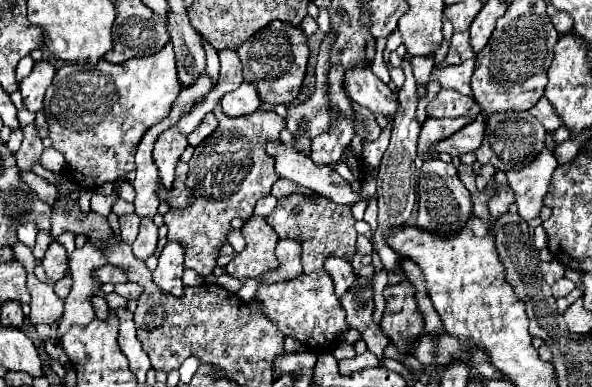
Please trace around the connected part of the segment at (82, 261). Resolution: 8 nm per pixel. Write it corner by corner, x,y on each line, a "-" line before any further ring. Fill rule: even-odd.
84,244
82,248
76,248
70,256
70,276
72,276
72,290
64,300
64,314
58,322
54,322
50,328
50,336
54,340
60,340
68,328
76,326
88,326
94,318
94,306
92,298
96,296
96,290
102,286
98,278
94,278
94,270
104,266
108,260
104,256
104,250
96,244

